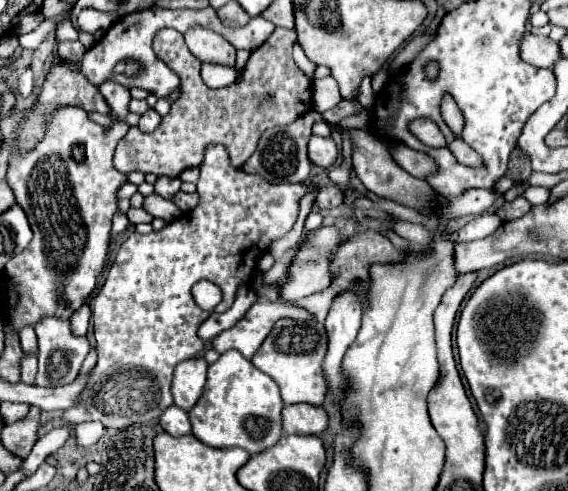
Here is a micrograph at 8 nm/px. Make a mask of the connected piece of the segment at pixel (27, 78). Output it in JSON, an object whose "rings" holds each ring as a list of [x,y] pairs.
{"rings":[[[28,68],[28,70],[24,70],[24,74],[22,74],[22,76],[20,76],[20,80],[18,80],[18,92],[20,92],[20,94],[26,98],[26,96],[33,91],[33,88],[33,72],[30,68]]]}

